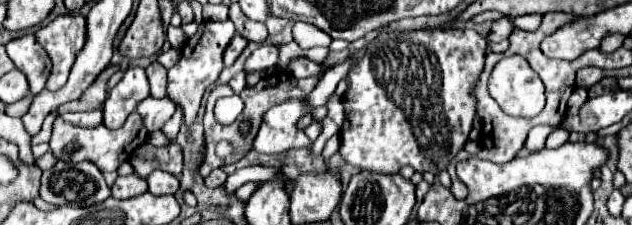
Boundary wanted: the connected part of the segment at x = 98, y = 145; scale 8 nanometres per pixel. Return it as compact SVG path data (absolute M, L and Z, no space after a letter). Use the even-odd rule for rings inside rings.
M137 112L129 114L129 118L125 120L125 124L117 130L111 130L107 126L95 126L95 128L79 128L79 126L71 126L69 122L65 122L61 116L55 120L53 124L53 136L49 140L51 152L57 160L63 162L83 162L83 160L91 160L99 166L99 170L103 172L113 172L119 168L121 162L129 160L129 156L133 154L135 148L139 148L143 142L147 142L147 128L143 126L143 120L139 118Z

